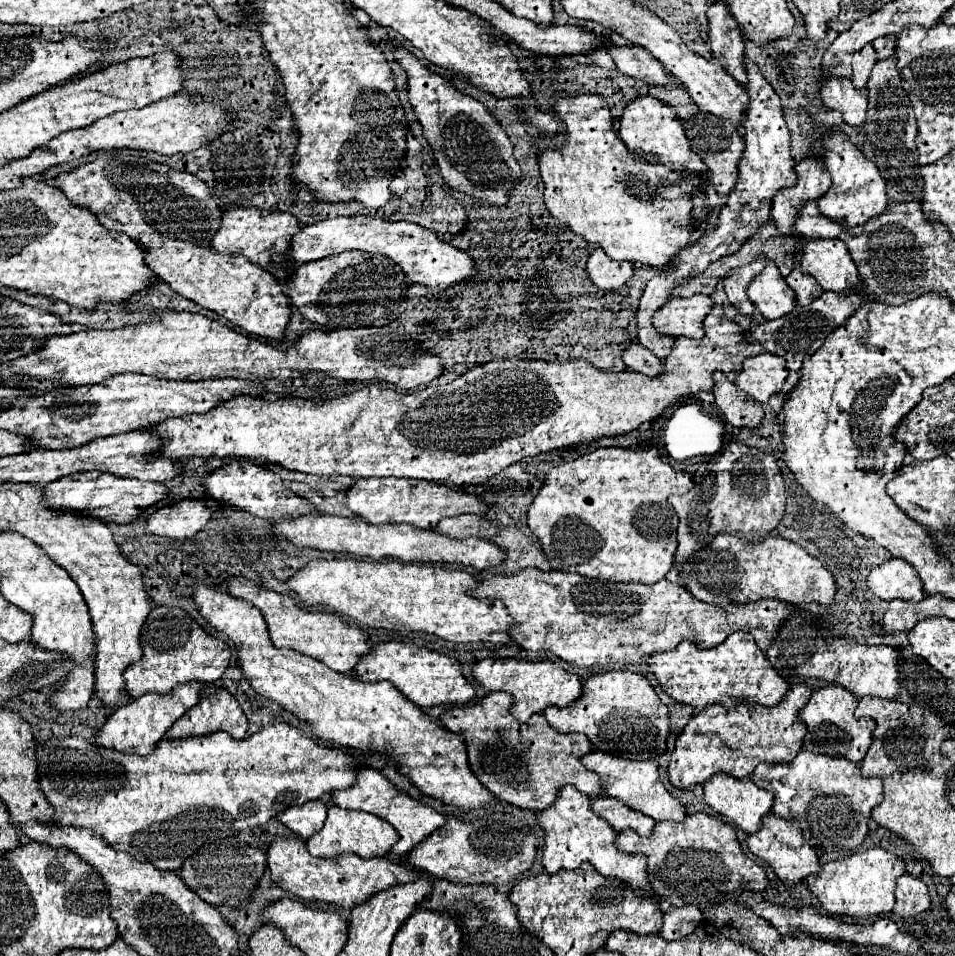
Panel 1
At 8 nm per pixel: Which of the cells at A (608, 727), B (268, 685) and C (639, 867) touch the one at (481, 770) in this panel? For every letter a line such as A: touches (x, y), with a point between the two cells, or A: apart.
A: touches (569, 732)
B: touches (468, 761)
C: touches (559, 792)

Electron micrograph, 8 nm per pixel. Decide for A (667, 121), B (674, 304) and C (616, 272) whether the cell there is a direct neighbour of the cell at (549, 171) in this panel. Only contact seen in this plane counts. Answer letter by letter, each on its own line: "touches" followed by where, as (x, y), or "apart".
A: touches (655, 160)
B: apart
C: touches (615, 259)

